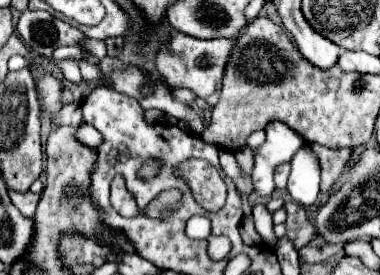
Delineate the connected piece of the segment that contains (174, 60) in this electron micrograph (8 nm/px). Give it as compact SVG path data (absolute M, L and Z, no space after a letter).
M178 31L168 35L168 47L160 49L156 57L158 71L166 85L180 85L192 89L200 99L204 99L210 107L216 105L216 91L222 85L224 63L228 63L228 53L232 53L232 45L236 37L216 37L216 39L196 39Z

